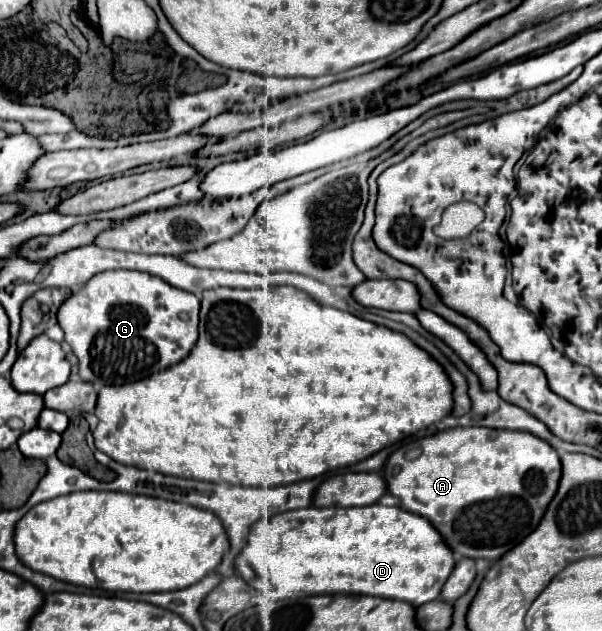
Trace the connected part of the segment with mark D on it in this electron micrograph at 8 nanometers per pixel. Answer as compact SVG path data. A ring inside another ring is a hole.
M389 492L379 502L363 508L309 506L283 512L271 520L259 520L259 524L251 528L251 536L247 536L247 548L235 558L235 570L243 580L273 600L295 600L315 594L367 594L403 600L415 608L439 598L453 568L455 554L445 538L427 518L403 510L398 498Z

